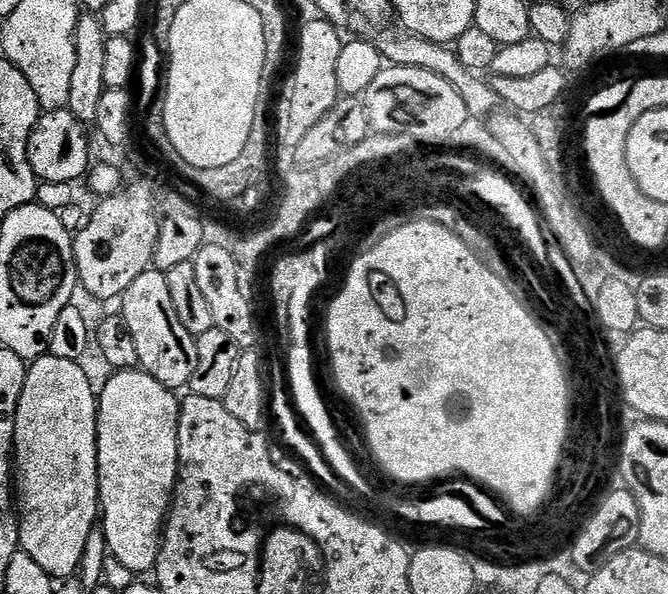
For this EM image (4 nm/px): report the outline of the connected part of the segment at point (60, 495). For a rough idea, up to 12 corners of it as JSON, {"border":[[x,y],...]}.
{"border":[[31,361],[12,442],[20,548],[77,575],[101,511],[98,392]]}

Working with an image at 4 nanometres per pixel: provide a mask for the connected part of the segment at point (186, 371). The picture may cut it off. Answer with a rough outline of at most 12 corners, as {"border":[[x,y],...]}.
{"border":[[138,274],[120,306],[139,367],[187,389],[196,337],[174,310],[167,275]]}

